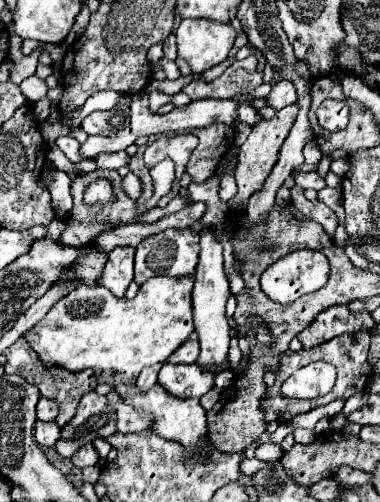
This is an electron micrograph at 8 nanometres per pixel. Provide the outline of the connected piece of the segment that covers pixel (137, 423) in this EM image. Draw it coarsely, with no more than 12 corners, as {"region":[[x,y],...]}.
{"region":[[112,390],[108,404],[116,412],[120,434],[142,432],[152,416],[136,412]]}

